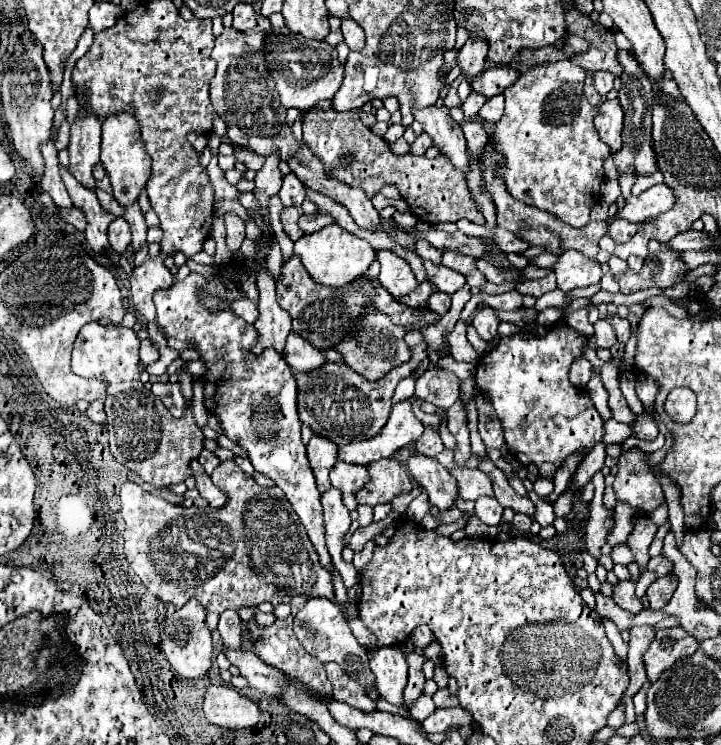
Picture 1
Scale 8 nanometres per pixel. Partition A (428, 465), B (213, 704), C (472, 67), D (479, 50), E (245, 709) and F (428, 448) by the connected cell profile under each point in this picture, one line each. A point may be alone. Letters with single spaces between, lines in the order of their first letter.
A
B E
C D
F

